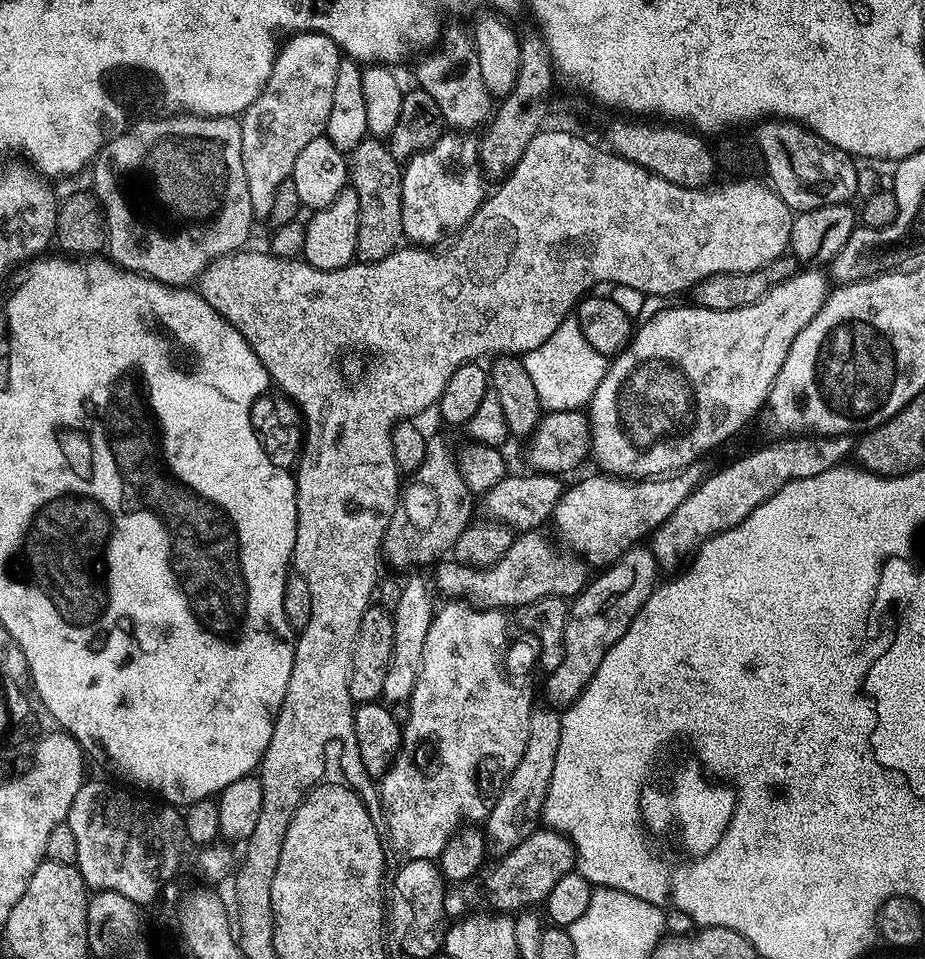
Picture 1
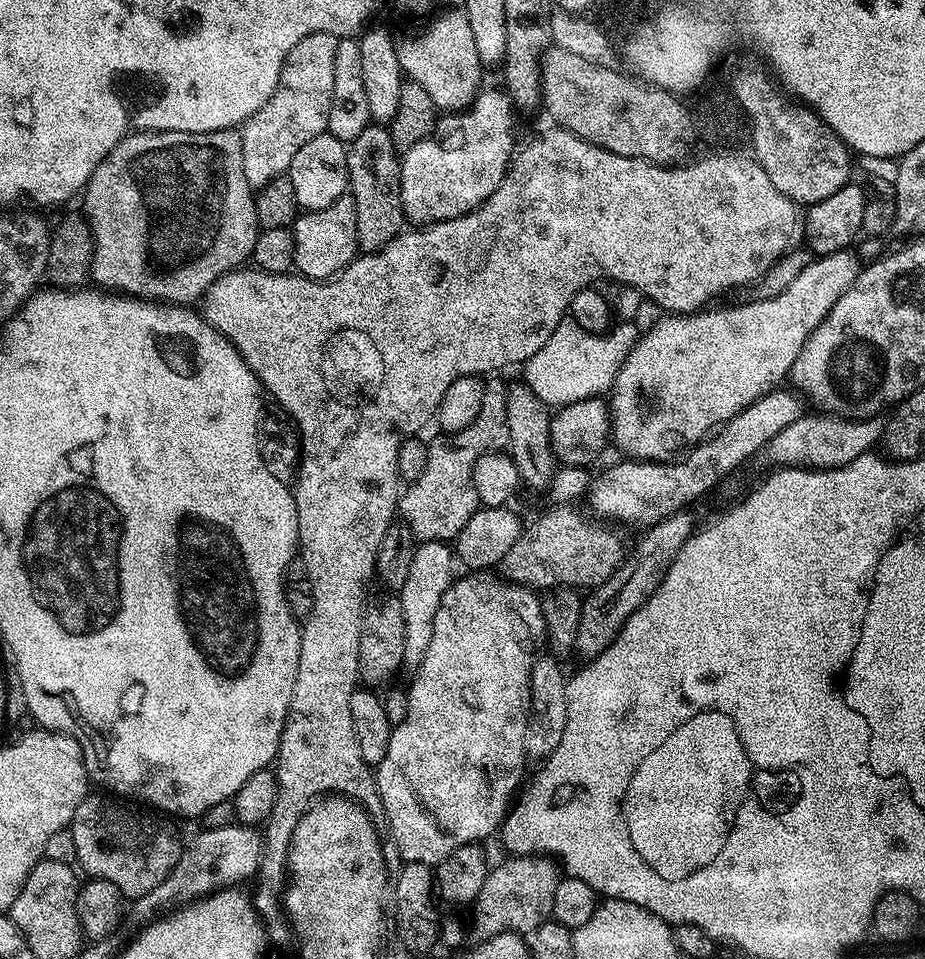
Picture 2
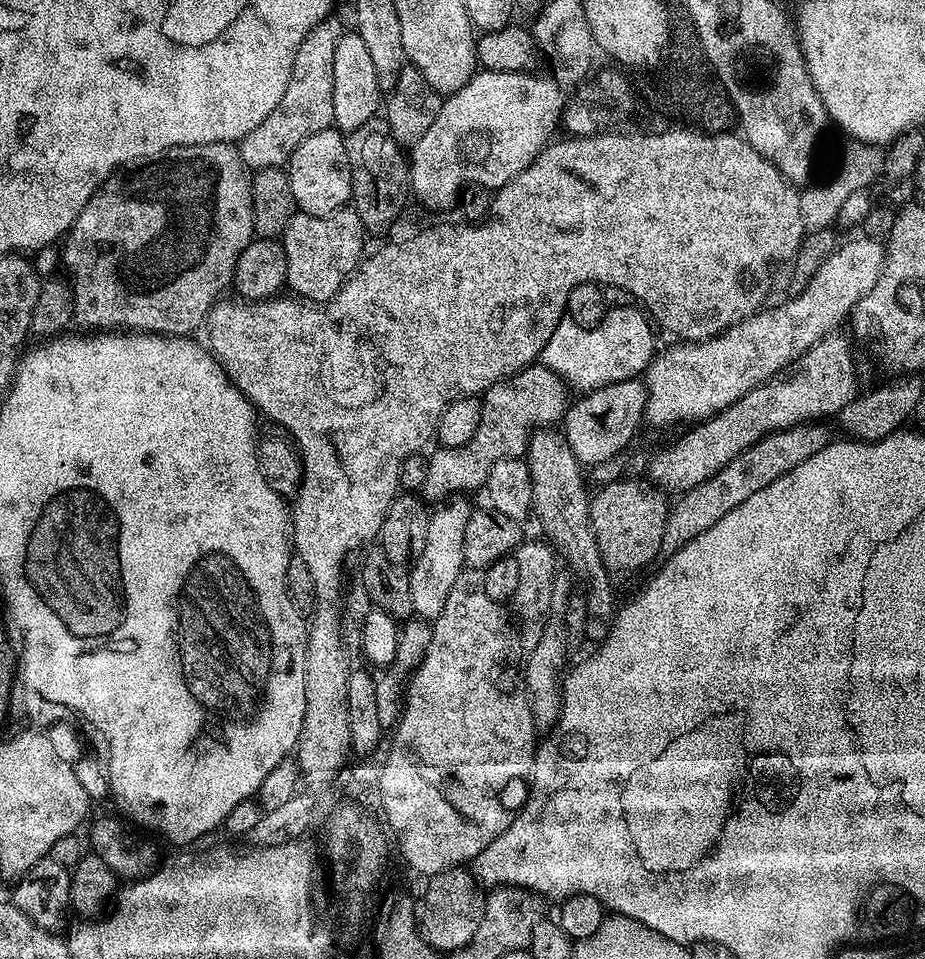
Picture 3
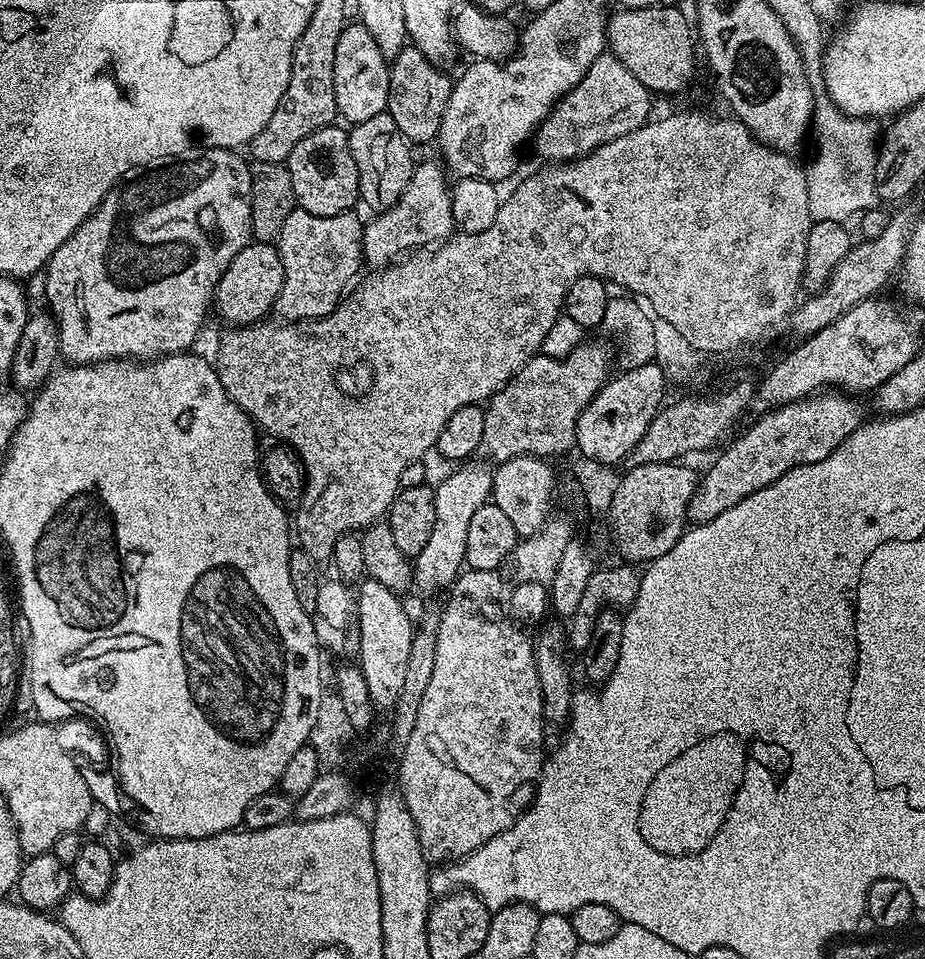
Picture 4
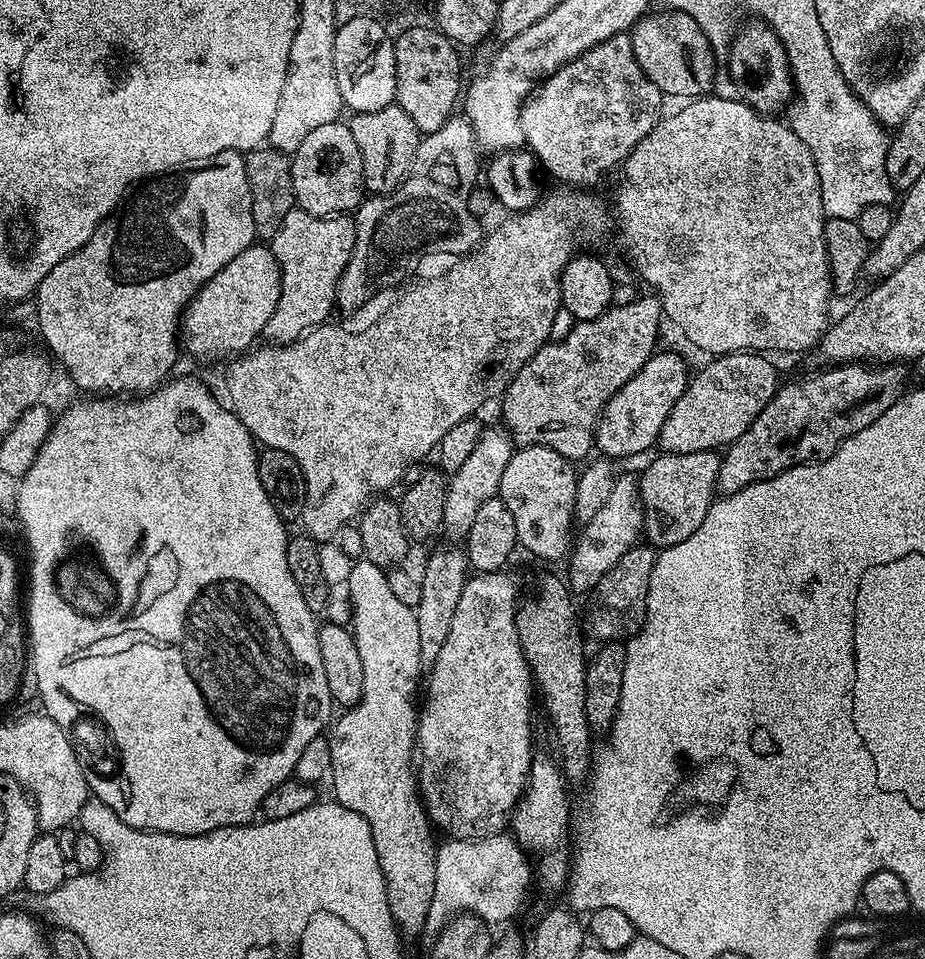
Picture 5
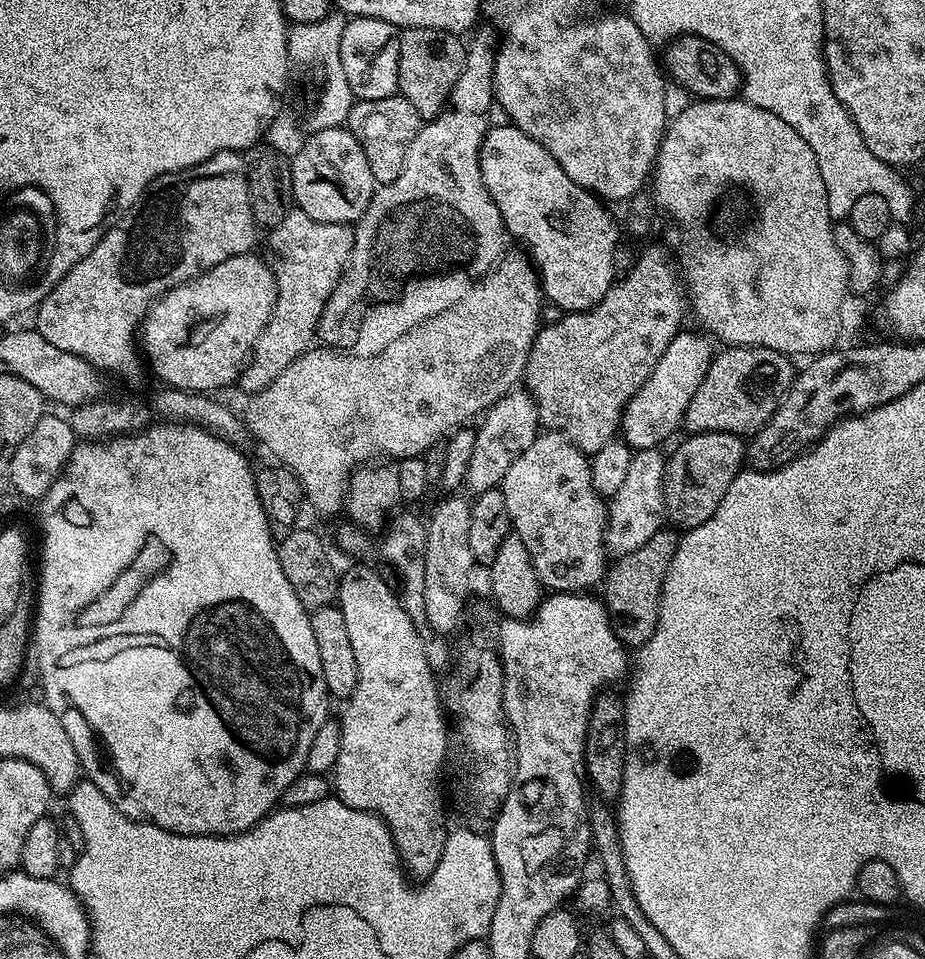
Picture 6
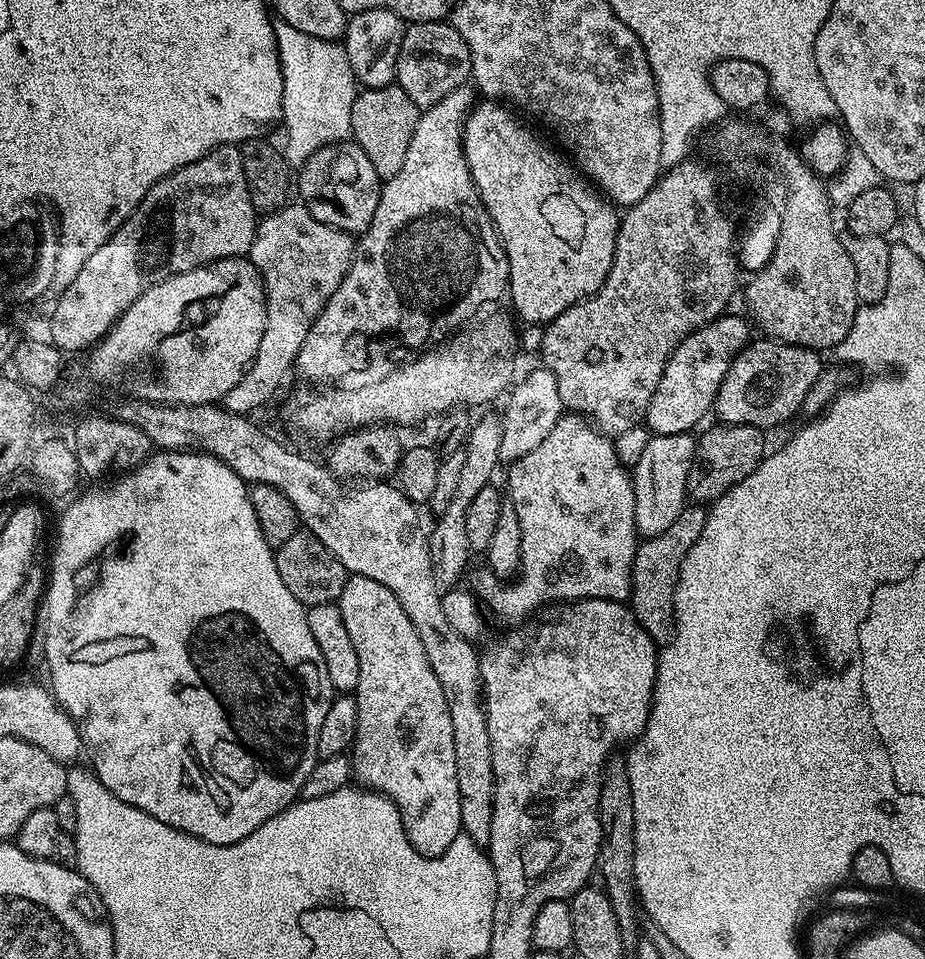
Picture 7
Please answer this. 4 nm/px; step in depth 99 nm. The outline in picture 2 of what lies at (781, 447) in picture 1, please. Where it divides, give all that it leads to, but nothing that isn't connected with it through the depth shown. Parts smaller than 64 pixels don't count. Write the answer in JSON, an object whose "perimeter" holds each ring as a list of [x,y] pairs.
{"perimeter":[[[802,414],[782,434],[774,434],[768,445],[767,455],[772,455],[780,466],[795,466],[798,468],[841,468],[854,458],[873,451],[881,443],[885,421],[880,416],[870,416],[867,420],[854,420],[850,416],[835,414],[819,414],[808,416]]]}

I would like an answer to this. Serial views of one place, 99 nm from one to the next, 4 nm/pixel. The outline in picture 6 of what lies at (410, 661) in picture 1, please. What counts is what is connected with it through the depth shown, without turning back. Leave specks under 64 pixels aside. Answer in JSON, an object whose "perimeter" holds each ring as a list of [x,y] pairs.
{"perimeter":[[[524,390],[507,392],[501,400],[494,402],[492,407],[483,413],[480,422],[480,428],[475,429],[474,455],[470,457],[470,466],[464,479],[466,488],[469,488],[472,494],[503,485],[506,470],[510,470],[510,466],[514,466],[522,450],[526,450],[526,446],[530,446],[530,442],[536,440],[538,429],[541,427],[536,403]]]}

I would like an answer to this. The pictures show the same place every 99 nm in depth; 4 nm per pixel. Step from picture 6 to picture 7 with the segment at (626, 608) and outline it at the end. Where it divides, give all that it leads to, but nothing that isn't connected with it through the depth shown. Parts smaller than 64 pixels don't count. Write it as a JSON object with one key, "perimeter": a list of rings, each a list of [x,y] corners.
{"perimeter":[[[686,506],[682,514],[678,514],[674,526],[662,530],[662,534],[649,536],[637,543],[632,563],[630,607],[636,620],[646,630],[646,634],[650,634],[650,638],[656,641],[657,645],[663,646],[672,638],[676,626],[672,603],[676,593],[676,583],[680,577],[680,567],[690,546],[694,546],[698,534],[702,534],[702,526],[706,526],[707,517],[707,511],[703,507]]]}

